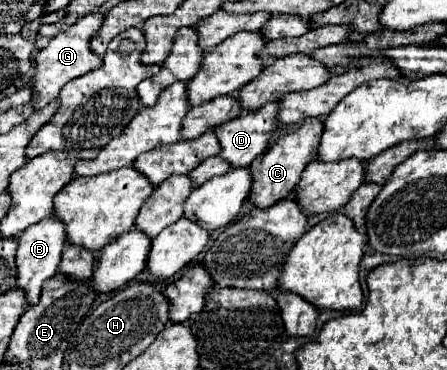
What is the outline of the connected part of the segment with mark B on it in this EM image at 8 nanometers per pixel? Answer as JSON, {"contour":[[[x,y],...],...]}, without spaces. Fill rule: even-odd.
{"contour":[[[53,216],[53,218],[47,218],[45,222],[37,222],[37,224],[29,226],[29,230],[23,230],[17,238],[19,238],[19,250],[17,250],[19,282],[17,282],[17,286],[27,292],[29,304],[37,304],[37,300],[41,298],[43,282],[53,278],[59,270],[61,254],[63,254],[63,248],[67,246],[65,222],[59,220],[57,216]]]}

